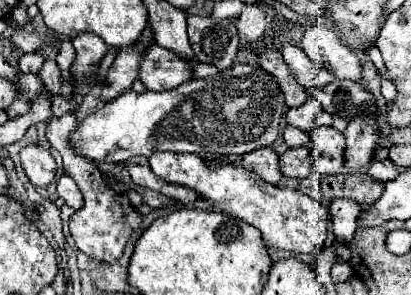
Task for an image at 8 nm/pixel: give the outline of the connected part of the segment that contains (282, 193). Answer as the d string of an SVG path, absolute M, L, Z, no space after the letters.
M154 153L150 155L150 167L156 177L188 187L222 213L238 217L260 229L268 247L278 247L292 253L316 253L326 243L328 209L322 203L296 189L262 183L262 179L246 167L238 167L234 163L218 163L208 167L208 159L194 153Z

